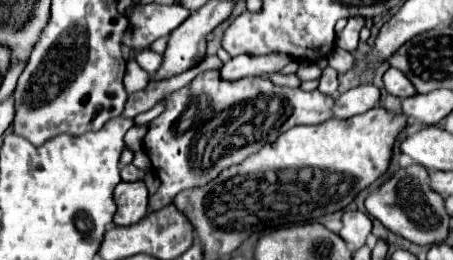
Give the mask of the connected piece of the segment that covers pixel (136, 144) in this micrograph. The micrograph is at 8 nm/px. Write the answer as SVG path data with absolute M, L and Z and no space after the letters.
M132 126L130 132L126 132L126 148L132 152L142 150L142 140L144 140L146 130L148 130L146 126Z

